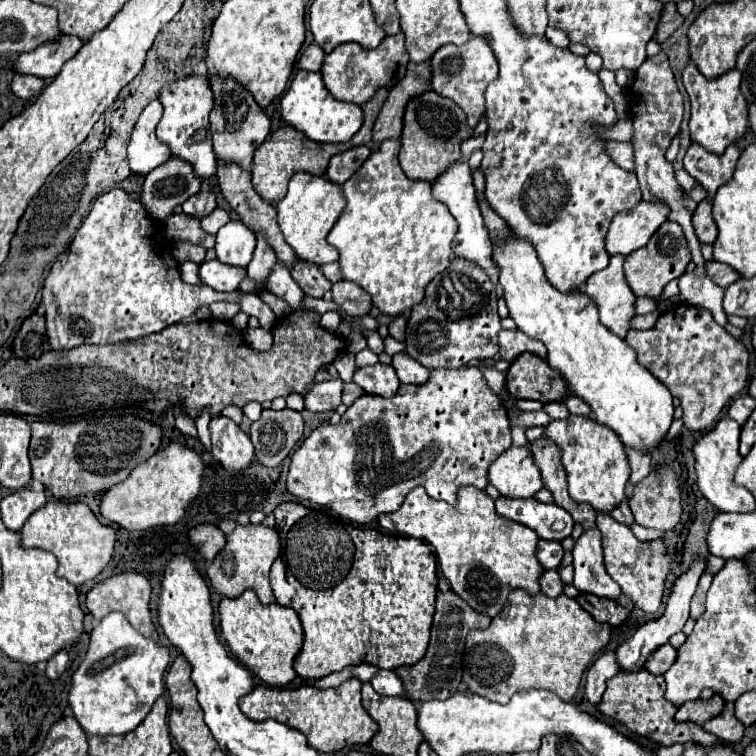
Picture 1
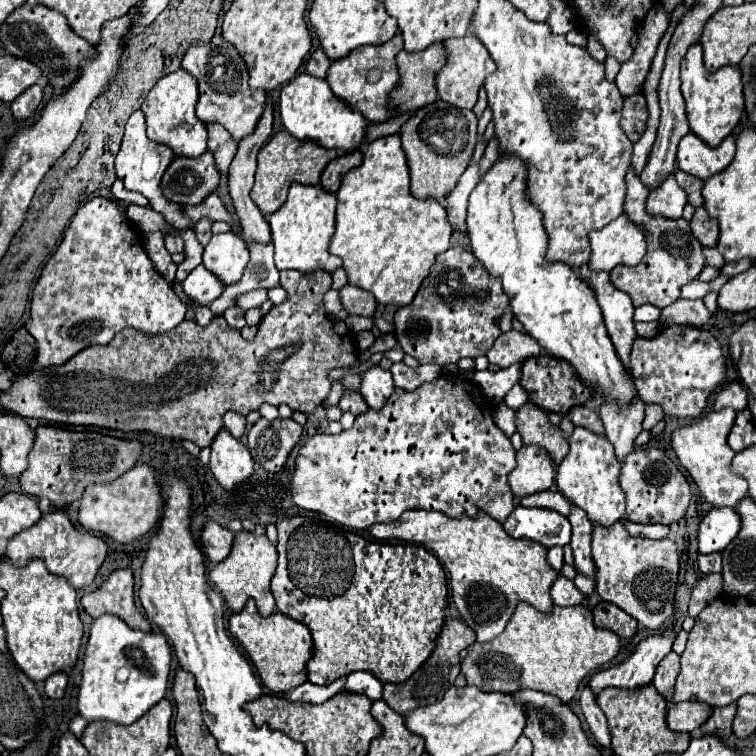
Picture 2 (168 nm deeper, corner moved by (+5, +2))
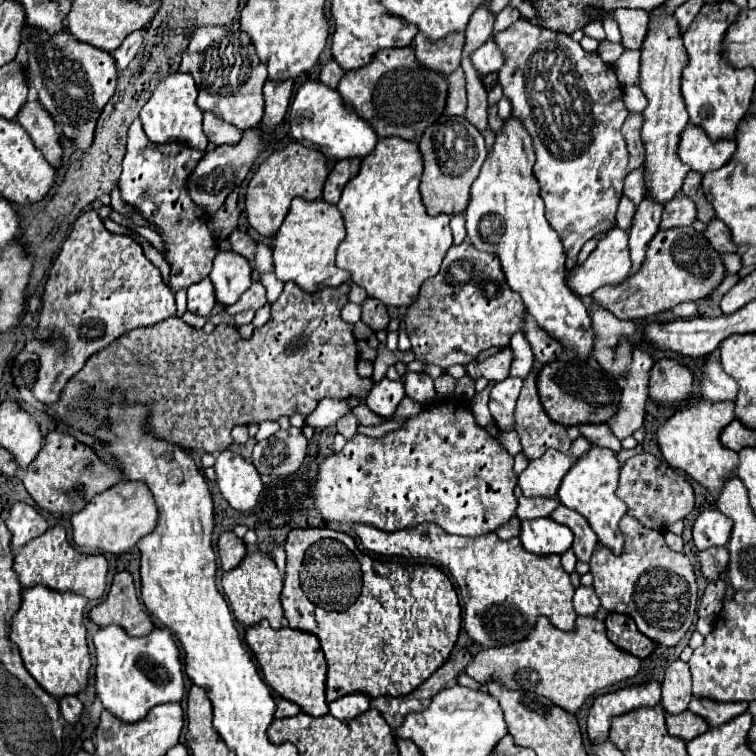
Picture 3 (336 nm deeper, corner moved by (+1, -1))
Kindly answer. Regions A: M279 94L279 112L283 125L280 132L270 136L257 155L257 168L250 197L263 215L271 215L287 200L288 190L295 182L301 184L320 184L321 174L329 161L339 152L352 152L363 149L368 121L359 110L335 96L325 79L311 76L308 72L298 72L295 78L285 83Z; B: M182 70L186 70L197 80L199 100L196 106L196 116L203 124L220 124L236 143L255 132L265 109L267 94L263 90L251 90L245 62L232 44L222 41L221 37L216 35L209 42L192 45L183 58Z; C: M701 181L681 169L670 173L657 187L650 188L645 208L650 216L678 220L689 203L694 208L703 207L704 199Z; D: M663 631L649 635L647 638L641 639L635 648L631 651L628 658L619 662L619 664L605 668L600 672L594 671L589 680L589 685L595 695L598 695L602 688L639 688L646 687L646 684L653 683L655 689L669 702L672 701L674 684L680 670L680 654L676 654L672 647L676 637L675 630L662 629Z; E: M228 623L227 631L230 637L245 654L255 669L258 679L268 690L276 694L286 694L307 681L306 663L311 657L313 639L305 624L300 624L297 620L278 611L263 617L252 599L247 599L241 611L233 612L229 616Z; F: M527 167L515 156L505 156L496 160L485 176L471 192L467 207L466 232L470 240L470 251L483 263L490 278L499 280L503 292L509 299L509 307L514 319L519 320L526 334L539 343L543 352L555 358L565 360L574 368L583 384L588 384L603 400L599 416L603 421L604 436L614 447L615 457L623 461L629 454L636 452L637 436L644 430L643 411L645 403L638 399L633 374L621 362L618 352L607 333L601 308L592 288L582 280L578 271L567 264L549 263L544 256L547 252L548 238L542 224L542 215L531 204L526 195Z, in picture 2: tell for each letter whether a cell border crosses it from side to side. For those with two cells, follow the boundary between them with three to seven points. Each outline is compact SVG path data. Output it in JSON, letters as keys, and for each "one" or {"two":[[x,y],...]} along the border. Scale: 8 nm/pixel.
{"A":{"two":[[283,128],[296,138],[310,139],[322,147],[335,148],[338,152]]},"B":"one","C":{"two":[[674,172],[675,181],[686,194],[688,202]]},"D":{"two":[[671,648],[658,662],[651,680],[652,682]]},"E":"one","F":{"two":[[637,399],[623,410],[620,410],[610,402],[604,403]]}}

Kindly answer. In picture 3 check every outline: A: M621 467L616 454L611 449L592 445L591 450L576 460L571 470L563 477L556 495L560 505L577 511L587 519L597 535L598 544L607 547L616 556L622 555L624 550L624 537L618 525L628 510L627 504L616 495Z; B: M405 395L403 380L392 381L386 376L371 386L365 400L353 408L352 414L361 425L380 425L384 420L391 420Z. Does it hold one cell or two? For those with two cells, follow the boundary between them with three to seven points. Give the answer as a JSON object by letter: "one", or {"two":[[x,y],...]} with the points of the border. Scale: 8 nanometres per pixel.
{"A":"one","B":{"two":[[364,401],[374,412],[384,419]]}}

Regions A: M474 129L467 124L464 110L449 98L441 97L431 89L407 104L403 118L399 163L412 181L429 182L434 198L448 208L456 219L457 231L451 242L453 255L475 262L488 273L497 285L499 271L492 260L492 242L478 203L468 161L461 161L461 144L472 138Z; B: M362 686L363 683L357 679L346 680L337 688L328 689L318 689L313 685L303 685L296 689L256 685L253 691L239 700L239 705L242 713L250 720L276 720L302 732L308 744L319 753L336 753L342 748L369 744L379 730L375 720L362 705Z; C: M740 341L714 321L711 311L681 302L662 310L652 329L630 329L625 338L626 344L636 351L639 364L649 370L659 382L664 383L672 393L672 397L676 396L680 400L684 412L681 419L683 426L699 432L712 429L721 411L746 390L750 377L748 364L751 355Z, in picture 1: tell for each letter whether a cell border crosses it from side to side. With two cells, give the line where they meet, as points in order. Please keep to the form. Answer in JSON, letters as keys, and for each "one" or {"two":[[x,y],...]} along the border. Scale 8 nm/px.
{"A":{"two":[[460,161],[458,160],[453,164],[431,185]]},"B":"one","C":"one"}

